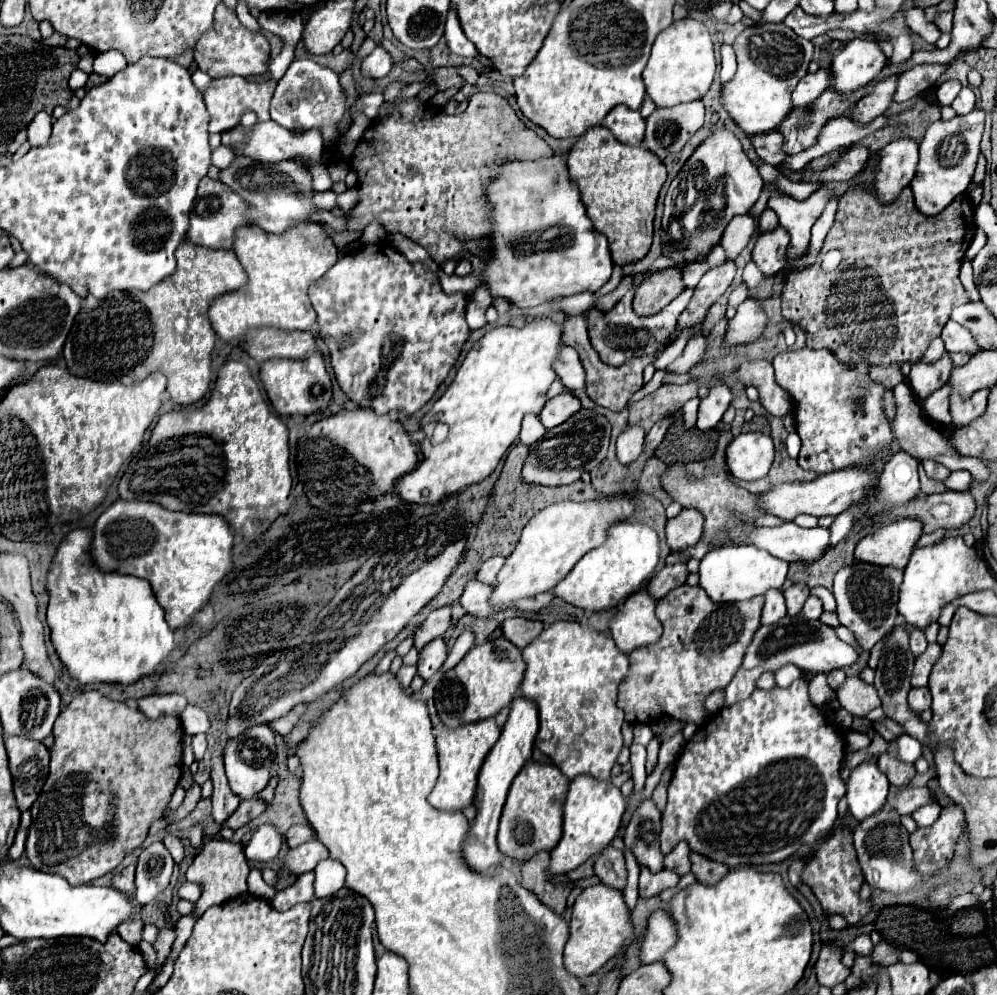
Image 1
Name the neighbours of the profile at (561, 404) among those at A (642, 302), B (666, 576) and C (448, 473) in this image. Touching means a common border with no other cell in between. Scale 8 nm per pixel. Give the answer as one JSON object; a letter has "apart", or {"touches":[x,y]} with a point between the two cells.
{"A":"apart","B":"apart","C":{"touches":[543,406]}}

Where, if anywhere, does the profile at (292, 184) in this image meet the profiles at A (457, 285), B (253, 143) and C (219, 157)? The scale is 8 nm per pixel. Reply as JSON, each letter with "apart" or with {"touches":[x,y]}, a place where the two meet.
{"A":"apart","B":{"touches":[264,161]},"C":{"touches":[231,162]}}

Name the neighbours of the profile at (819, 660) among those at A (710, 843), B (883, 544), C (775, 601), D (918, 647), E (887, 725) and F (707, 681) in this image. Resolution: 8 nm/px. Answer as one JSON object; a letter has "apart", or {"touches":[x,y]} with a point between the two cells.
{"A":{"touches":[741,700]},"B":"apart","C":{"touches":[775,622]},"D":"apart","E":"apart","F":{"touches":[743,658]}}

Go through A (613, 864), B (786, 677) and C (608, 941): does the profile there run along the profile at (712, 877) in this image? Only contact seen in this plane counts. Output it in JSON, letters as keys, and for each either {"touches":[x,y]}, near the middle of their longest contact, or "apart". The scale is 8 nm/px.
{"A":"apart","B":"apart","C":"apart"}

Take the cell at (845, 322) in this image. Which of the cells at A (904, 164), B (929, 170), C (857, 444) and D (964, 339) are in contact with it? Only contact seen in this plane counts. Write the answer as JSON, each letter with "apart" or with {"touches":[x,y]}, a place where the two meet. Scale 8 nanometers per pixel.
{"A":{"touches":[891,200]},"B":{"touches":[924,213]},"C":{"touches":[836,357]},"D":{"touches":[943,327]}}

